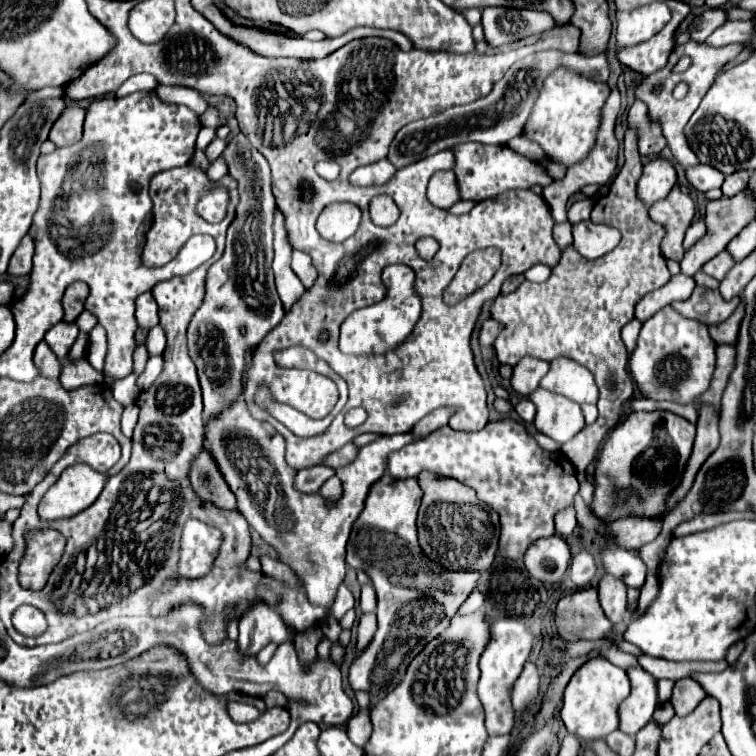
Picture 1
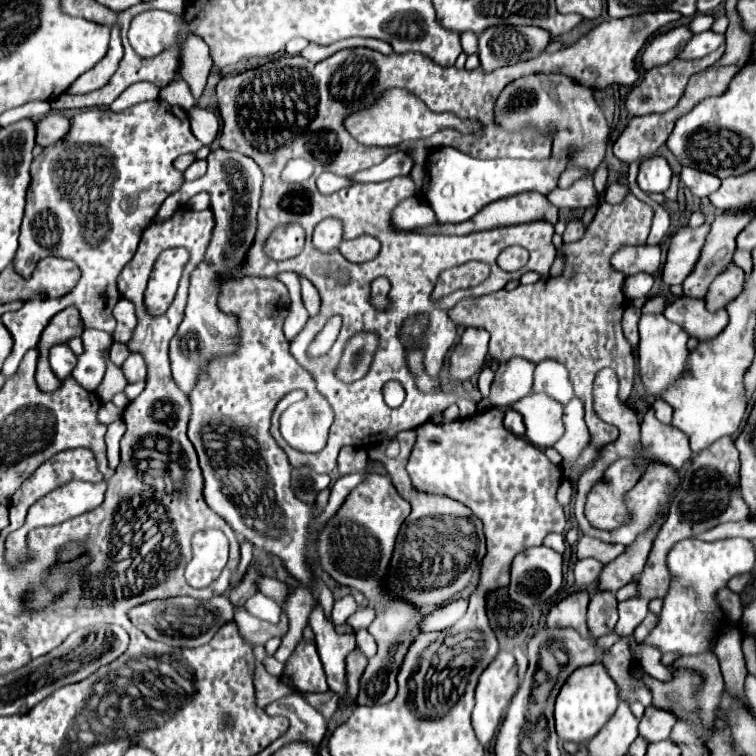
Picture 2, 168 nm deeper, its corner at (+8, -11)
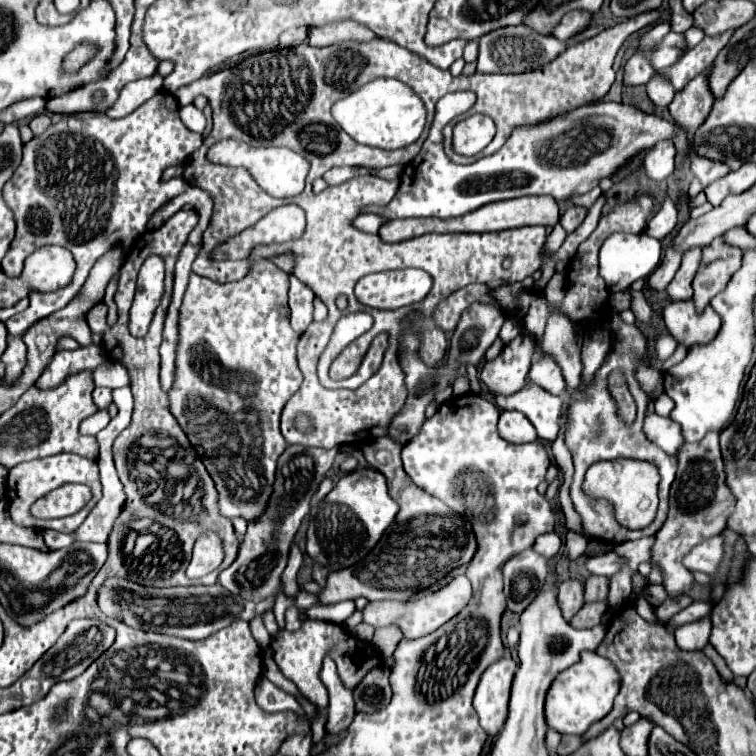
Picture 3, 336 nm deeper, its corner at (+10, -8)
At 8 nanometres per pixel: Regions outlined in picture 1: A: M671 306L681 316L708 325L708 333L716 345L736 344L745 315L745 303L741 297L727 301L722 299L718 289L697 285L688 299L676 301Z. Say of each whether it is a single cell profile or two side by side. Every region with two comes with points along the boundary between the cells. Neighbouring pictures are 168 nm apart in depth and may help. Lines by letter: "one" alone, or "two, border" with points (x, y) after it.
A: two, border (742, 300), (724, 321), (712, 324), (709, 327)

